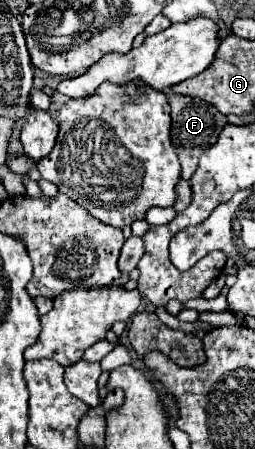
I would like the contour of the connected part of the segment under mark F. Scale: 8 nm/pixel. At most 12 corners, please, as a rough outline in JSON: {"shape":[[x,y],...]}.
{"shape":[[168,94],[182,178],[228,120],[200,98]]}

